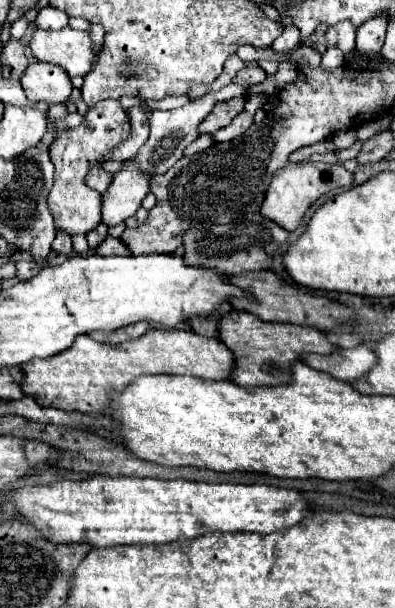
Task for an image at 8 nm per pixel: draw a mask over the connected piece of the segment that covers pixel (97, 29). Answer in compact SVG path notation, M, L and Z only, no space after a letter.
M91 24L90 33L93 39L94 48L96 50L96 56L94 57L94 62L93 62L94 66L94 64L96 64L98 60L98 56L101 52L100 50L102 49L103 46L105 31L101 25Z

